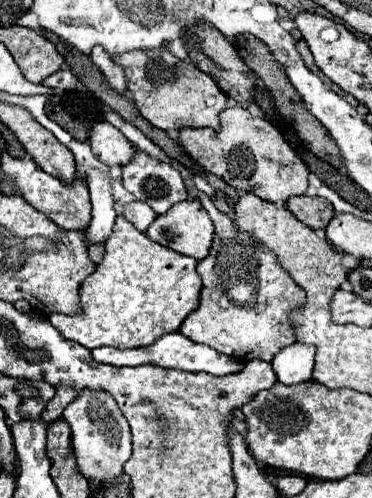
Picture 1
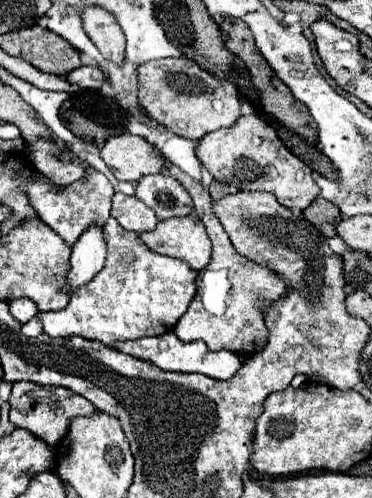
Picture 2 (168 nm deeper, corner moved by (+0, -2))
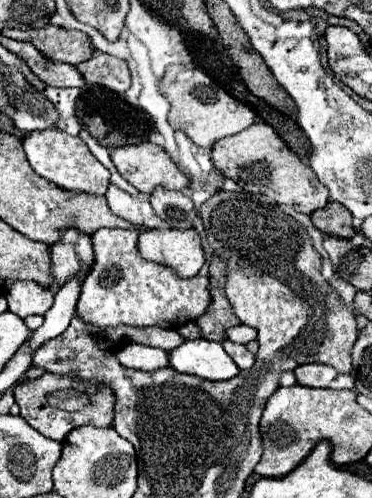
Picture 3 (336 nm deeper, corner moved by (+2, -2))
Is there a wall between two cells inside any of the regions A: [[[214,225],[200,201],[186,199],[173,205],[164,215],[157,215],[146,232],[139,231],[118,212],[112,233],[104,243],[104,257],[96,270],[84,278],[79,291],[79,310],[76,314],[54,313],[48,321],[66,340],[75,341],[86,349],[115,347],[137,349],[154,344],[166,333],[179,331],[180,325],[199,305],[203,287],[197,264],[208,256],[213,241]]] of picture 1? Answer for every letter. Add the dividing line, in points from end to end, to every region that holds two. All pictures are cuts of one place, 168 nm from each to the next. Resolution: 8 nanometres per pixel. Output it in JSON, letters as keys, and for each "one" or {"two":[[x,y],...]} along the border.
{"A":{"two":[[146,232],[145,234],[151,240],[168,246],[181,254],[193,257],[198,262]]}}

